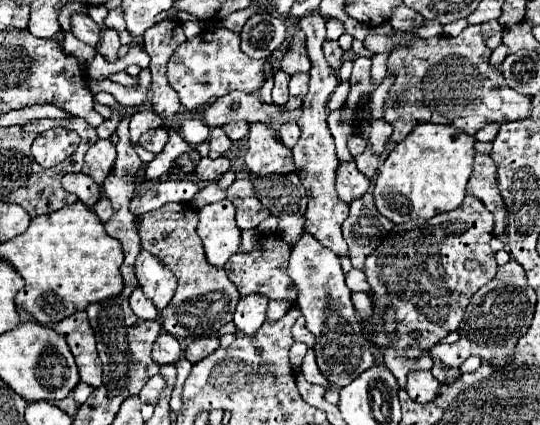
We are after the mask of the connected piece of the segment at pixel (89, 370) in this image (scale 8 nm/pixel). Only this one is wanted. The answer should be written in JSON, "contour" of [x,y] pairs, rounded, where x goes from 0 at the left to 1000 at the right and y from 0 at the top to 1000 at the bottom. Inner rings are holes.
{"contour":[[[157,732],[135,736],[131,746],[120,746],[117,755],[102,760],[98,774],[120,793],[131,831],[139,835],[146,887],[154,901],[169,911],[183,911],[191,904],[191,864],[180,816],[176,816],[176,788],[165,765],[165,751]]]}

